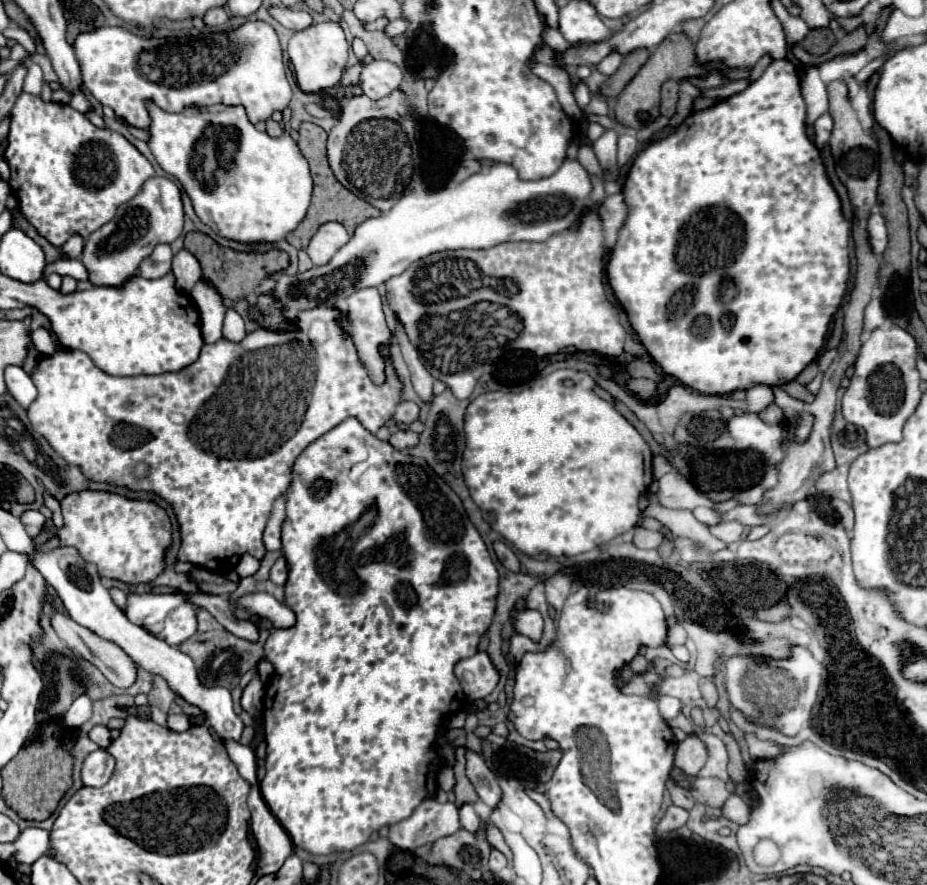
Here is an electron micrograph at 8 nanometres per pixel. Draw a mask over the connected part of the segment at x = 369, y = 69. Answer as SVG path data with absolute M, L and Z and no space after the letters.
M373 61L363 67L359 77L359 87L371 99L381 99L399 88L401 79L405 77L405 70L389 61Z

